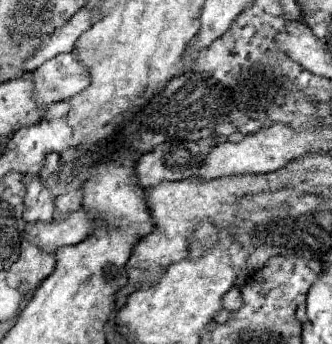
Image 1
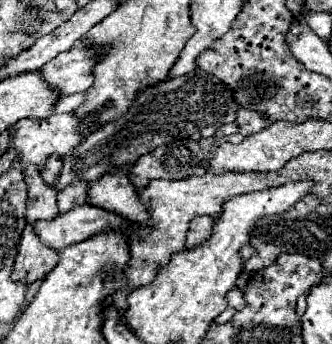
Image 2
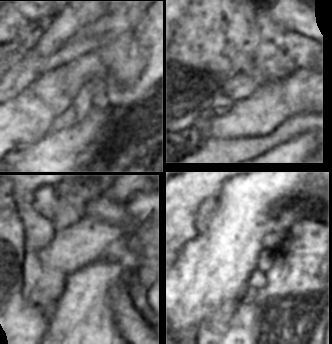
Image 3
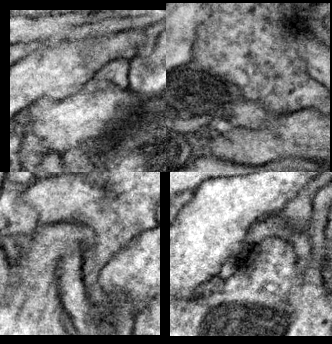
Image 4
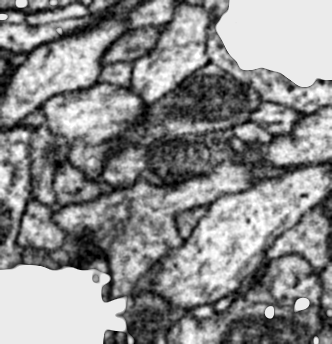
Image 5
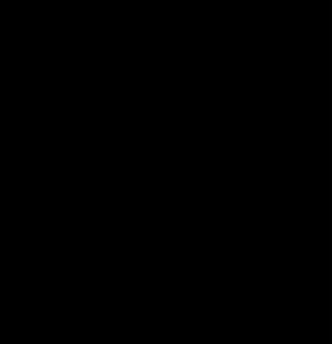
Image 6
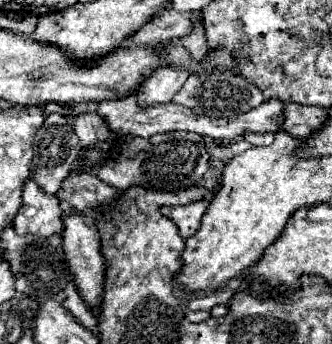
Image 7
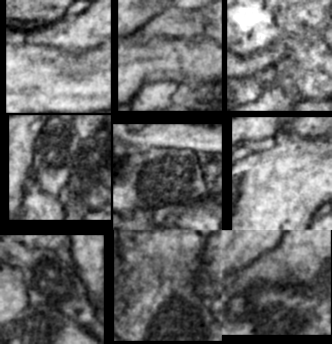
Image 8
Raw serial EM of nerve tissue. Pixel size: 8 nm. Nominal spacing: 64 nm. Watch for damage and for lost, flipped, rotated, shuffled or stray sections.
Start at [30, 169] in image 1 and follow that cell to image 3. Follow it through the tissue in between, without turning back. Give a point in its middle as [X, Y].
[51, 159]

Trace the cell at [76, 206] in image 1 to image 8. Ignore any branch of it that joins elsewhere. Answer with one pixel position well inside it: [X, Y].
[88, 123]

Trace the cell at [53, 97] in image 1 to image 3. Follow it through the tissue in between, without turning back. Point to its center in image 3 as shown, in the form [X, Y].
[57, 87]

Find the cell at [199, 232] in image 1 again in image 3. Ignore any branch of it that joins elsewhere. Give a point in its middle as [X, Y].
[206, 212]

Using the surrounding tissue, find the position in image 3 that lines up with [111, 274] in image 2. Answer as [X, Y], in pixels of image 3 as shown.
[128, 278]

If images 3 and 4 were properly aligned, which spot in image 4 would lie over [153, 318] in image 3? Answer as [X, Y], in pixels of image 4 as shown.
[100, 297]

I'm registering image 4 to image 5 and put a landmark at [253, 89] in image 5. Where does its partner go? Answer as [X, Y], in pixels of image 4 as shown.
[237, 85]

